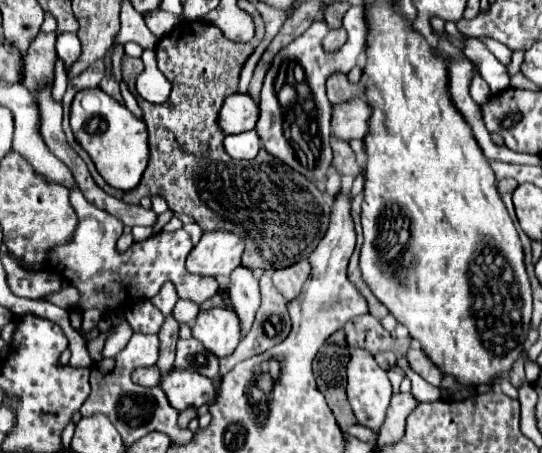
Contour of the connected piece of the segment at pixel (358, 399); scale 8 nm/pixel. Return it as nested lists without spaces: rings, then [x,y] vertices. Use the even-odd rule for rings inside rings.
[[[350,348],[350,360],[348,360],[348,400],[350,406],[358,418],[358,424],[364,424],[372,430],[380,430],[384,416],[386,416],[386,408],[390,404],[390,396],[392,396],[392,388],[390,388],[390,380],[386,376],[386,370],[378,366],[378,362],[374,360],[374,356],[366,350],[366,348]]]

